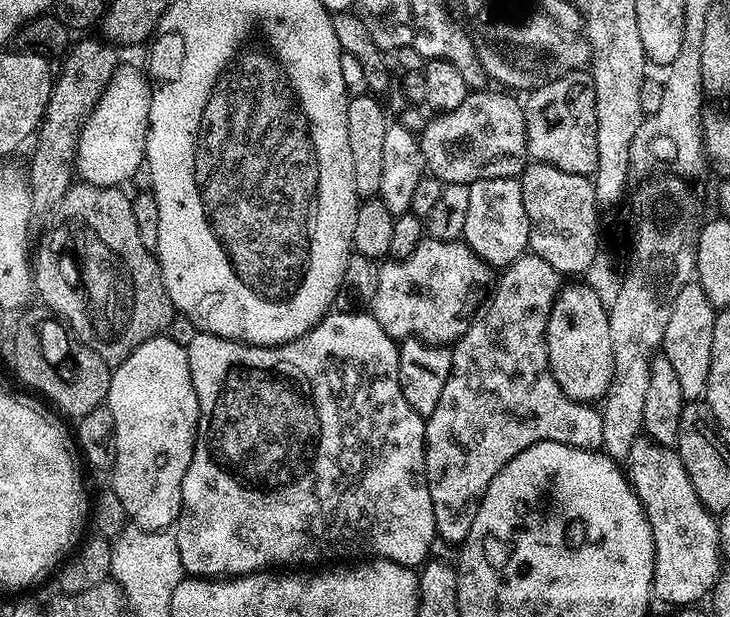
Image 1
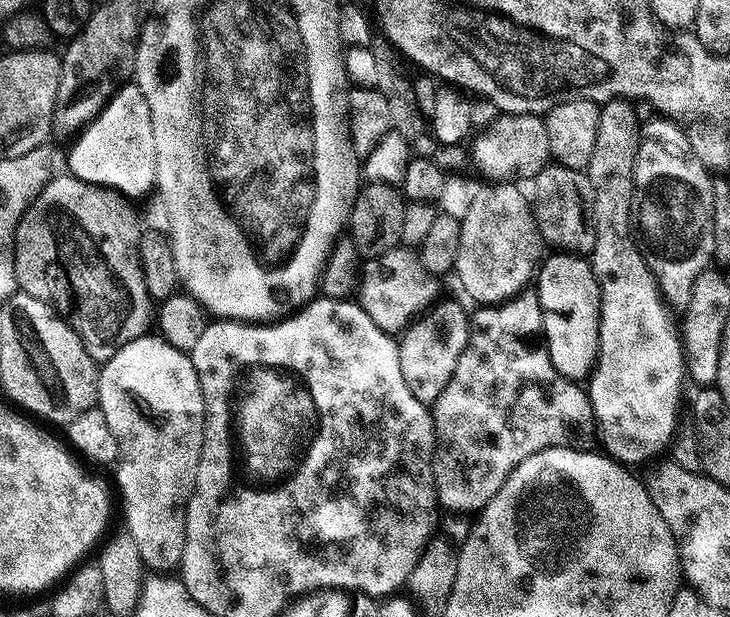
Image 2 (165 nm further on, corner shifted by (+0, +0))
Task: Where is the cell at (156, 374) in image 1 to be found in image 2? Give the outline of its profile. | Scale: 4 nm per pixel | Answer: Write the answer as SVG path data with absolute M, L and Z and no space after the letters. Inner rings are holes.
M145 334L134 338L134 342L126 342L126 346L122 346L122 350L118 350L118 354L114 354L114 358L103 361L100 368L100 385L98 386L98 407L102 410L102 414L106 414L106 423L110 425L110 430L114 430L114 434L118 438L120 458L114 465L114 471L116 471L116 484L120 487L120 496L124 499L124 520L128 523L125 524L126 530L132 535L134 542L138 542L138 554L143 564L152 562L152 568L166 564L174 548L184 548L184 523L188 514L188 499L192 497L192 487L196 484L200 455L204 445L204 399L202 398L202 386L198 382L198 374L194 370L191 355L188 352L175 349L159 334Z

